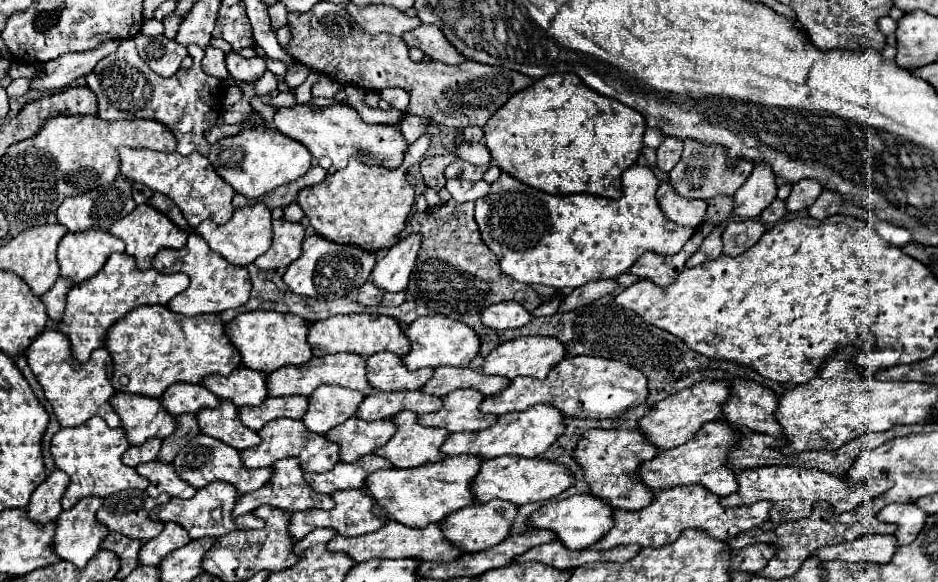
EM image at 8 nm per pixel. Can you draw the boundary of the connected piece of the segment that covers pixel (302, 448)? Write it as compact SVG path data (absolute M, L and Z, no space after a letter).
M273 419L269 421L261 431L259 431L261 443L257 447L245 449L241 451L241 461L245 467L249 469L259 469L259 467L271 467L271 465L261 465L261 463L253 463L253 461L267 461L267 463L275 463L279 459L285 457L297 457L301 463L301 469L313 471L313 473L325 473L329 471L329 467L335 467L335 463L339 463L339 455L337 455L337 445L329 443L327 439L323 439L323 435L311 433L299 419Z

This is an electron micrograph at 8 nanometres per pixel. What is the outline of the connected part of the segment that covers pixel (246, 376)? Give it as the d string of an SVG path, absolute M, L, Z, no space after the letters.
M237 367L231 375L207 375L201 383L219 399L229 399L237 407L259 405L267 399L267 375L247 367Z

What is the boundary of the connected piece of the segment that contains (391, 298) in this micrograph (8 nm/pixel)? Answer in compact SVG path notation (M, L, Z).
M385 292L381 305L384 307L396 307L405 301L405 292L389 293Z

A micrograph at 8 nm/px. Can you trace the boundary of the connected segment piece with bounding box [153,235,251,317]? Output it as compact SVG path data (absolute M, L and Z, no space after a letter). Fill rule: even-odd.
M189 235L189 241L183 249L161 249L153 257L153 269L161 273L185 273L191 279L191 285L175 295L167 307L175 313L183 313L189 317L203 313L221 313L225 309L233 309L245 305L251 293L251 279L245 267L235 267L227 263L219 253L211 251L209 245L199 235Z

